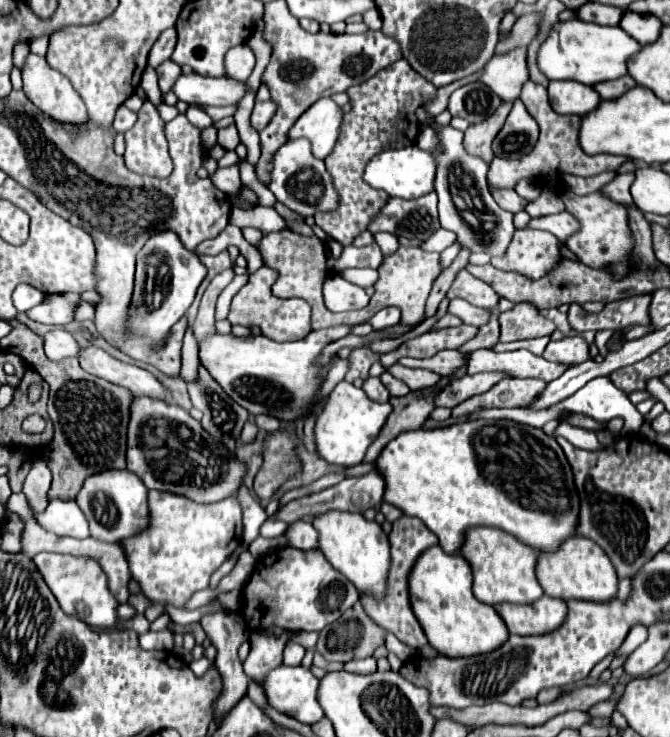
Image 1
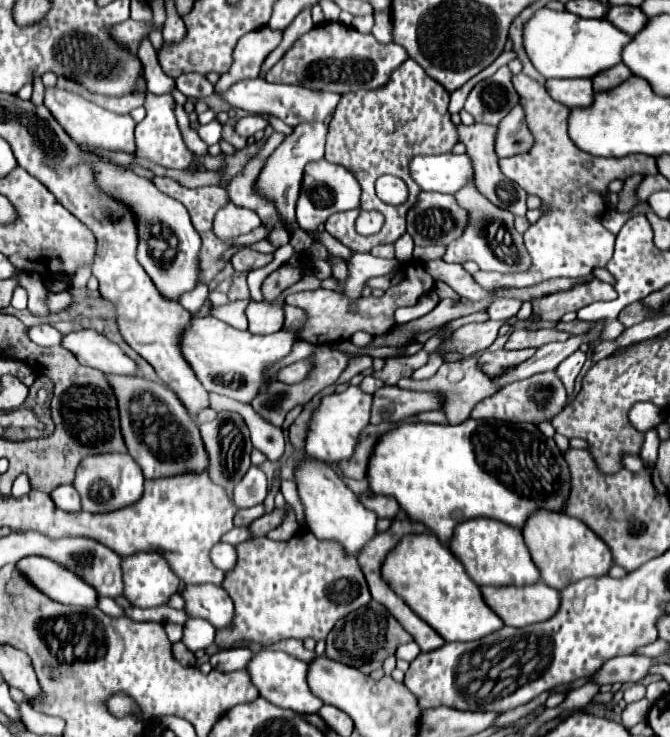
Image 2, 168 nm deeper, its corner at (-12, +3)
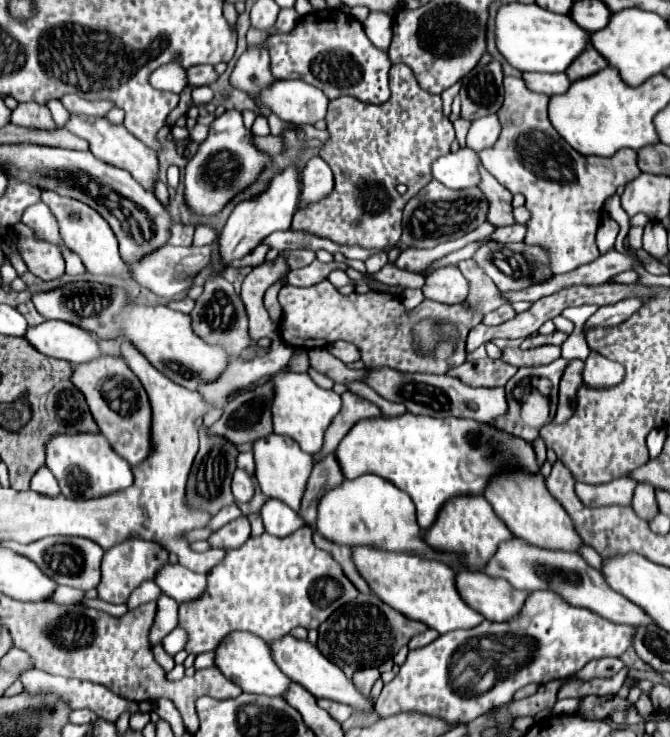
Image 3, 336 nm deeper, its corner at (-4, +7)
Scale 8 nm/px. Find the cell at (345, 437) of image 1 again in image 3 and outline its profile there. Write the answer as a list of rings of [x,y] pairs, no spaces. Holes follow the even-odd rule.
[[[276,373],[270,377],[272,387],[276,397],[272,399],[272,425],[274,425],[274,433],[278,435],[288,435],[294,441],[298,441],[300,449],[304,449],[306,453],[314,455],[322,449],[324,443],[324,433],[330,425],[330,421],[338,415],[340,407],[342,407],[342,399],[338,393],[334,391],[326,391],[322,387],[318,387],[308,373]]]

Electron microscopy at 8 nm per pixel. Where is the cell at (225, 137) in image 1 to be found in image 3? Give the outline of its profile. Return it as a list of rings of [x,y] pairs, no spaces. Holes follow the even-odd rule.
[[[266,135],[266,137],[256,137],[256,145],[258,149],[262,151],[268,151],[268,153],[276,153],[280,155],[284,151],[284,139],[282,137],[274,137],[274,135]]]

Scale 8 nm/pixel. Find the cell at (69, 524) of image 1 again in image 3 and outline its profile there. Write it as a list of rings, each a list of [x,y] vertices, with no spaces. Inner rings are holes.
[[[40,467],[40,469],[32,475],[30,489],[36,491],[36,493],[42,493],[42,495],[48,495],[48,497],[56,497],[56,495],[60,493],[54,475],[52,475],[46,467]]]

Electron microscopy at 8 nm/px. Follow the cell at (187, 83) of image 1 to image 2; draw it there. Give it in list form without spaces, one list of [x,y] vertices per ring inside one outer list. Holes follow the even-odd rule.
[[[260,77],[256,79],[242,79],[238,83],[234,83],[232,87],[228,87],[226,91],[218,93],[218,97],[222,97],[226,103],[230,103],[232,107],[240,107],[248,113],[258,113],[258,115],[276,115],[280,117],[286,125],[294,127],[302,121],[310,121],[310,119],[326,119],[328,113],[338,105],[340,95],[336,93],[328,93],[328,91],[320,91],[320,93],[312,93],[312,89],[306,89],[302,85],[280,85],[280,83],[268,83]]]

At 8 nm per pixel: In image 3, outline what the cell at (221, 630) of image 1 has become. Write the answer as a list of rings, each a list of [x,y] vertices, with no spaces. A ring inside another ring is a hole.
[[[180,563],[164,565],[164,569],[160,569],[160,577],[156,577],[154,583],[178,603],[198,599],[206,591],[206,577],[192,573]]]

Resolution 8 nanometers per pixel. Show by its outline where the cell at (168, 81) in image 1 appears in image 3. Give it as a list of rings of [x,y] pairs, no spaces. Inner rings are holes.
[[[194,65],[188,69],[188,83],[190,85],[212,85],[218,79],[218,73],[212,65]]]

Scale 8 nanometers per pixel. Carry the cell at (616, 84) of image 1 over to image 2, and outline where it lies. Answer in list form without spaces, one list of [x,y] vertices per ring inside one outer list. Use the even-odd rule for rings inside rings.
[[[620,63],[620,65],[608,69],[606,73],[598,73],[596,79],[592,79],[592,83],[594,83],[594,89],[600,93],[600,91],[610,91],[610,89],[622,85],[630,77],[632,77],[632,71]]]

